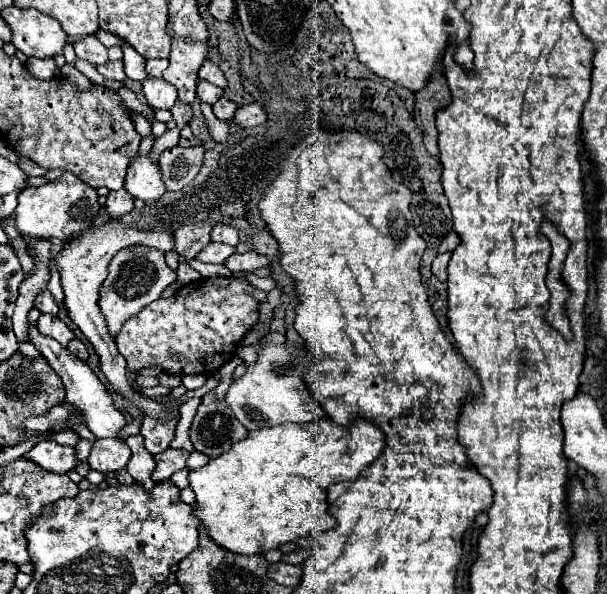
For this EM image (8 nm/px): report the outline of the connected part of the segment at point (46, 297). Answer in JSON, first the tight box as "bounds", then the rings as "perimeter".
{"bounds":[35,290,59,316],"perimeter":[[[45,290],[43,294],[39,294],[39,298],[35,298],[35,308],[41,314],[53,314],[53,316],[57,316],[57,312],[59,312],[59,308],[57,308],[53,296],[49,294],[49,290]]]}

